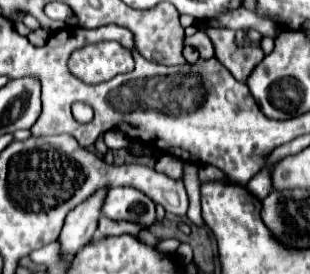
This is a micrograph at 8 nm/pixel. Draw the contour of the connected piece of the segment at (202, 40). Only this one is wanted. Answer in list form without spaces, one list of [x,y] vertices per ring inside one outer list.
[[[198,31],[192,37],[186,37],[184,43],[196,47],[200,51],[200,57],[214,57],[214,45],[212,45],[210,37],[204,31]]]

